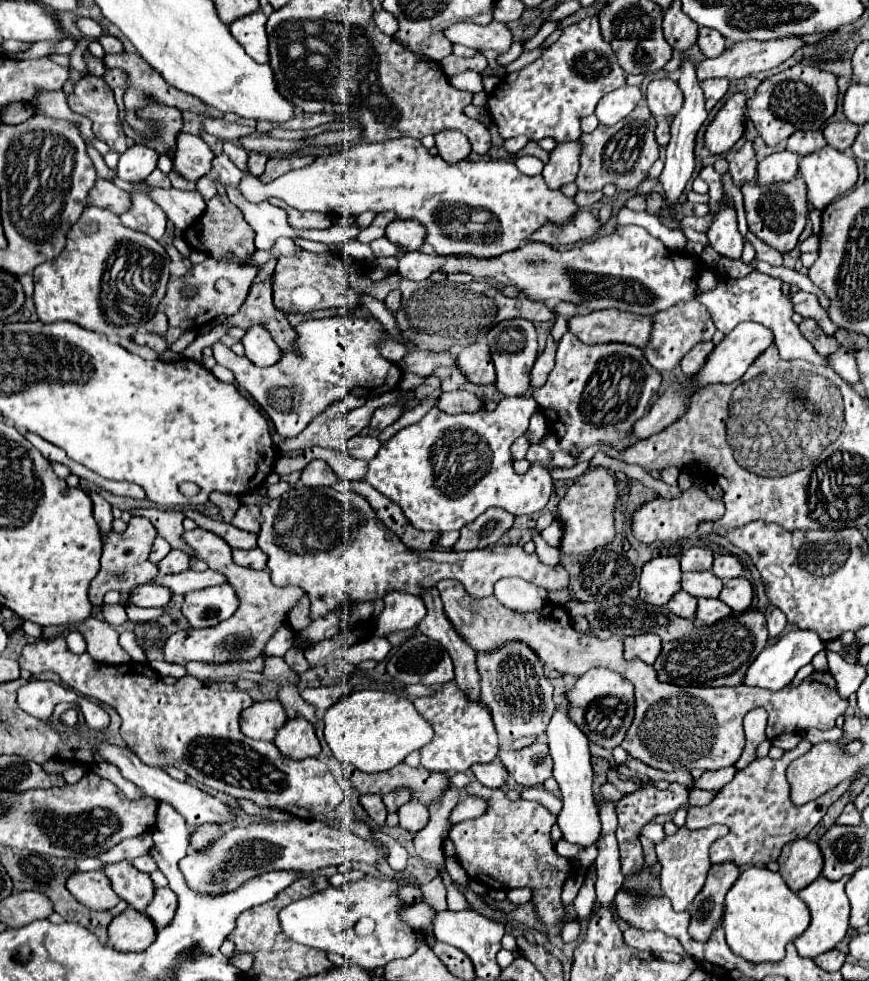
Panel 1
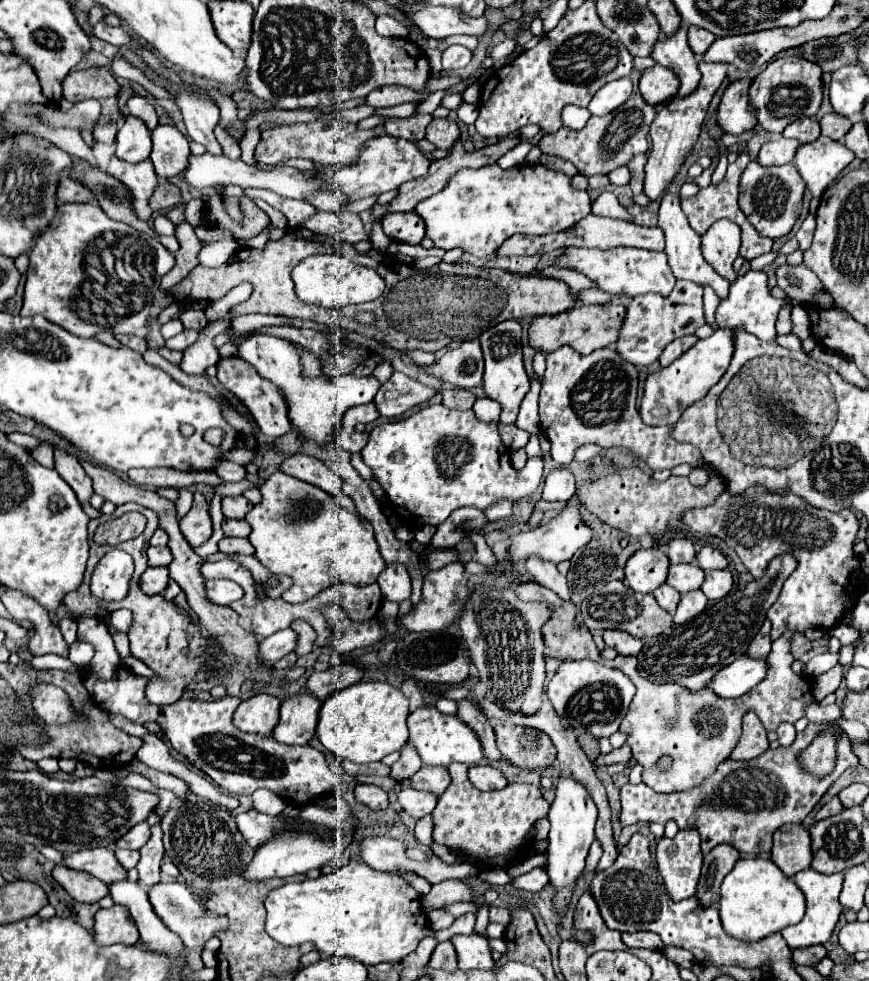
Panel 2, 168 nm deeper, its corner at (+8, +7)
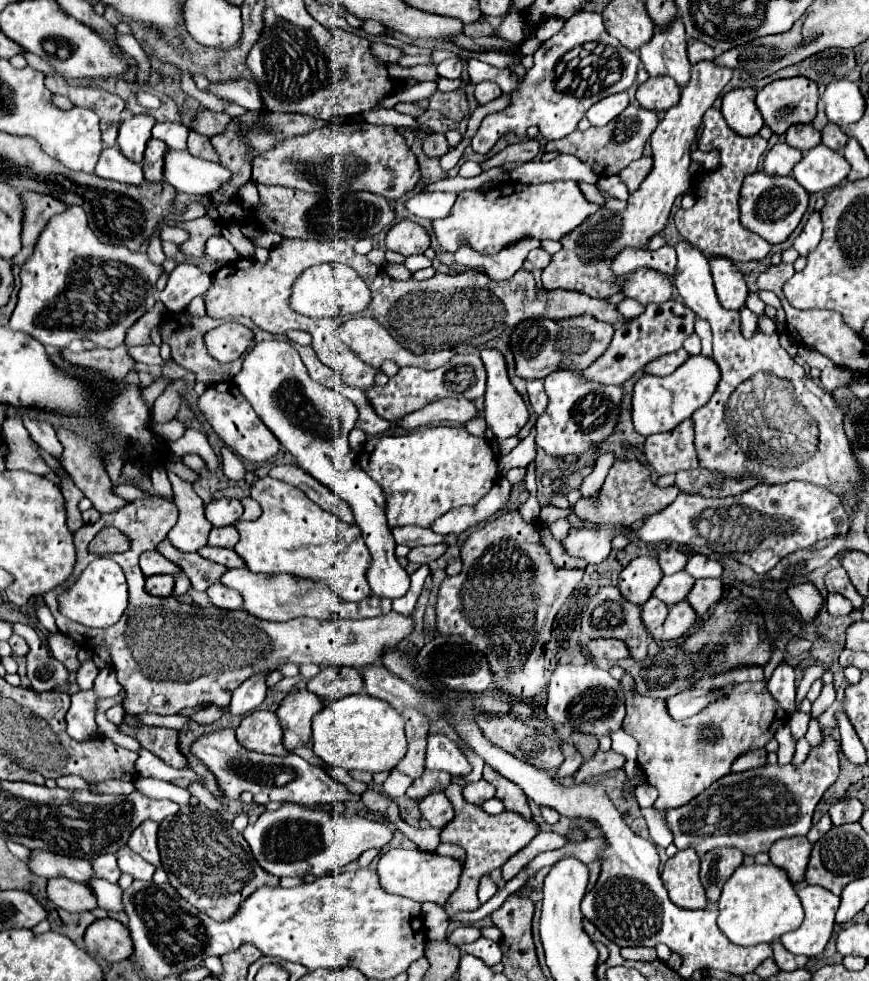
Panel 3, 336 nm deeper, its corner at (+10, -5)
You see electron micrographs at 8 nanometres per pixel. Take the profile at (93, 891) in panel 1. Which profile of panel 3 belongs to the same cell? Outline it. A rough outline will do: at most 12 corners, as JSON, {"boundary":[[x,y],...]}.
{"boundary":[[67,878],[49,880],[51,902],[69,910],[97,908],[91,888]]}

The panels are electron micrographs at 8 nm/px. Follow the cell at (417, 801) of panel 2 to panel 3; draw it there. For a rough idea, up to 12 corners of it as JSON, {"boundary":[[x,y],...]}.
{"boundary":[[443,792],[419,798],[421,820],[443,828],[453,818],[453,806]]}

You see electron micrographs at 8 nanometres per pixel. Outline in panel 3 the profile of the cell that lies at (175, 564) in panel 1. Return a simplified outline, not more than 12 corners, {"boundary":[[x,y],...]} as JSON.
{"boundary":[[143,552],[141,570],[145,576],[179,574],[173,562],[159,552]]}

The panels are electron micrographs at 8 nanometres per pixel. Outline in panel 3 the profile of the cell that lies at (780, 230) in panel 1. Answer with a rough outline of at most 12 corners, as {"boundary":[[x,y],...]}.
{"boundary":[[745,176],[741,224],[783,244],[809,194],[791,176]]}

